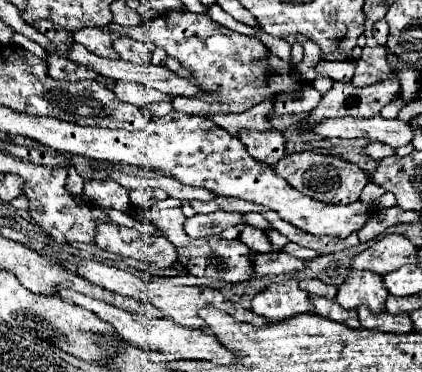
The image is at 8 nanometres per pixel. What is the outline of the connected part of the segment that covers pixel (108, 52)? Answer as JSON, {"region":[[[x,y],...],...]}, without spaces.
{"region":[[[86,28],[86,30],[76,30],[74,32],[74,42],[86,46],[90,52],[104,56],[104,58],[120,58],[118,52],[112,48],[112,40],[120,37],[116,32],[104,32],[100,28]]]}

